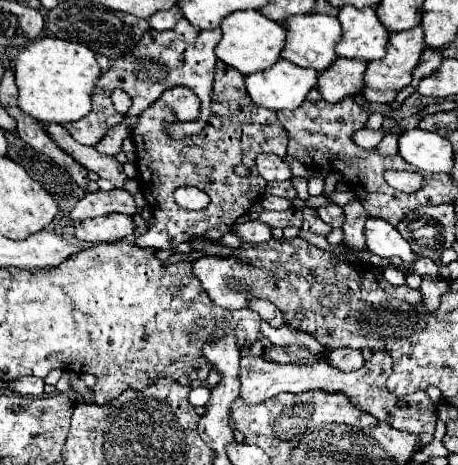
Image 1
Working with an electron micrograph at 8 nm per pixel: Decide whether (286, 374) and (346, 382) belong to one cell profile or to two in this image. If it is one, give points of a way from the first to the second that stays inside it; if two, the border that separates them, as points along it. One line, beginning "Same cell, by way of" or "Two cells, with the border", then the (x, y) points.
Same cell, by way of (317, 375)

